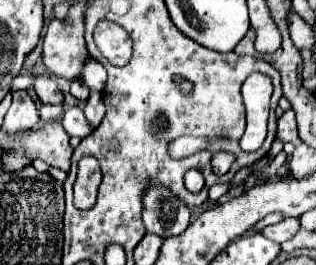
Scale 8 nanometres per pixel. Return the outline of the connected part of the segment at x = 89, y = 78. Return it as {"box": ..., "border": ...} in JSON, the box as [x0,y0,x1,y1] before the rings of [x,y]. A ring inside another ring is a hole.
{"box":[82,59,106,91],"border":[[[90,59],[88,67],[84,67],[82,81],[84,81],[88,87],[94,87],[94,89],[102,91],[102,89],[104,89],[104,83],[106,83],[106,71],[104,71],[104,67],[102,67],[98,61]]]}

